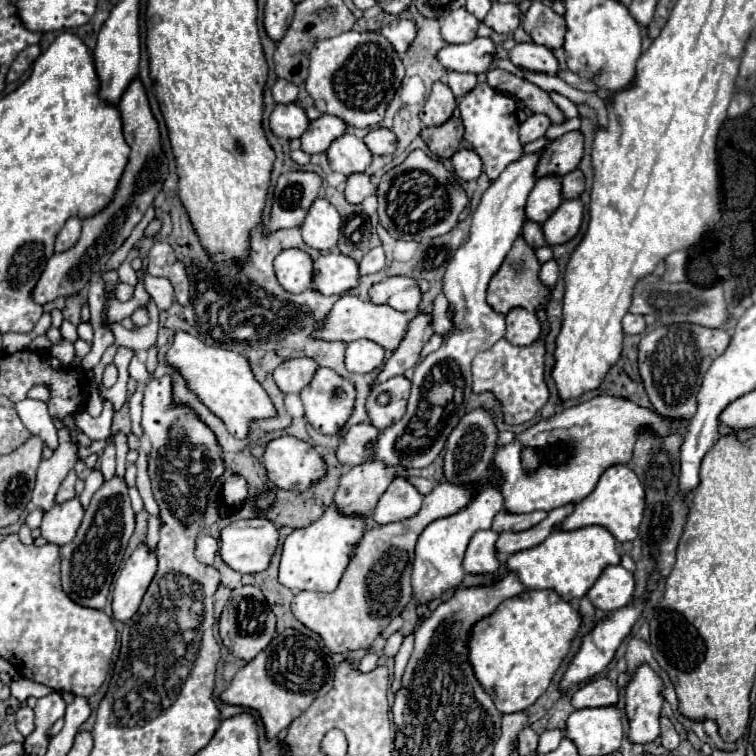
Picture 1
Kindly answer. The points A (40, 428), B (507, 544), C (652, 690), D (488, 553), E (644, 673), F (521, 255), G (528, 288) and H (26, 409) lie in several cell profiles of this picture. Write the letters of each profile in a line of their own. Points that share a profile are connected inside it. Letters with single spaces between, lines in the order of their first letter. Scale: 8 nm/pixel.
A H
B
C E
D
F G

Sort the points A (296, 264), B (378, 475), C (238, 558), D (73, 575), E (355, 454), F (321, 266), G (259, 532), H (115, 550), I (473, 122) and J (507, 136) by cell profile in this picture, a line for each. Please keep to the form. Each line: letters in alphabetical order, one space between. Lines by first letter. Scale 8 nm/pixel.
A
B
C G
D H
E
F
I J

